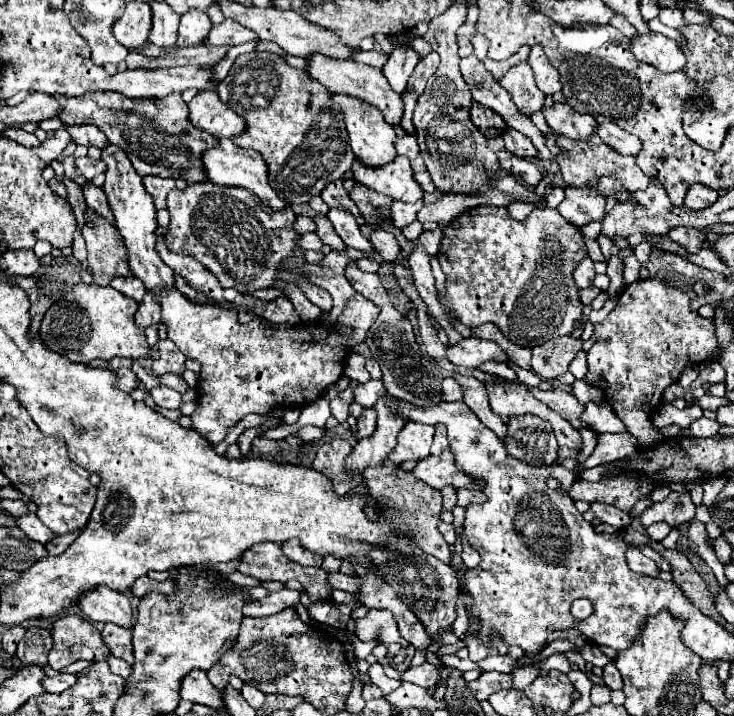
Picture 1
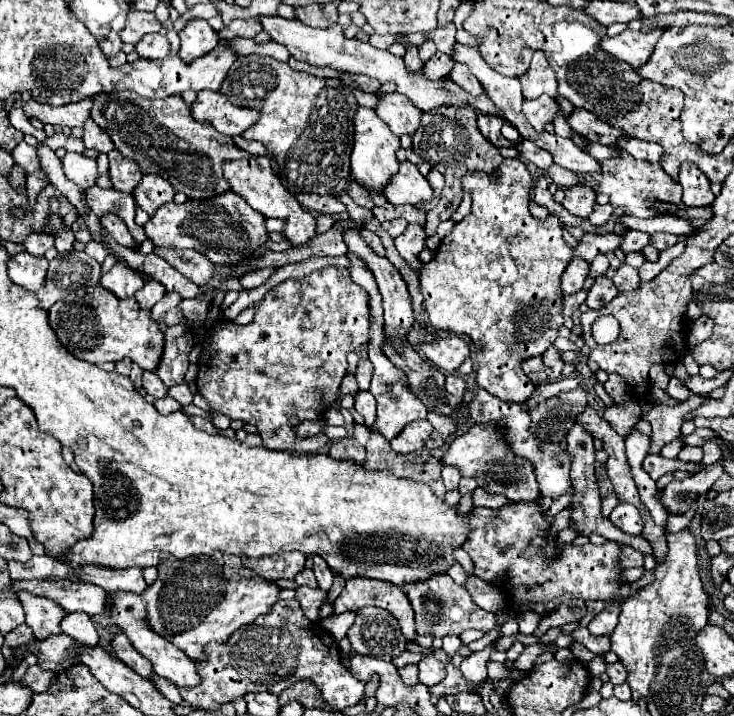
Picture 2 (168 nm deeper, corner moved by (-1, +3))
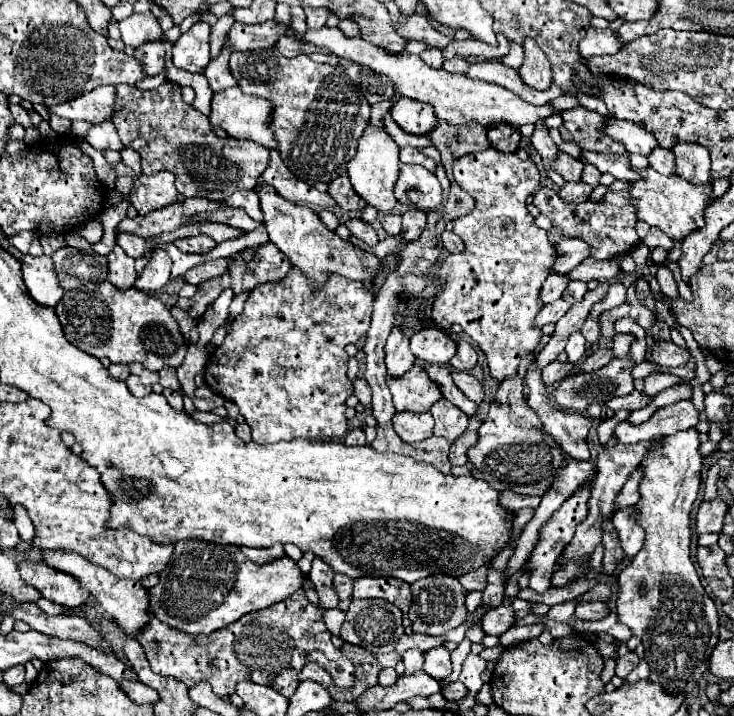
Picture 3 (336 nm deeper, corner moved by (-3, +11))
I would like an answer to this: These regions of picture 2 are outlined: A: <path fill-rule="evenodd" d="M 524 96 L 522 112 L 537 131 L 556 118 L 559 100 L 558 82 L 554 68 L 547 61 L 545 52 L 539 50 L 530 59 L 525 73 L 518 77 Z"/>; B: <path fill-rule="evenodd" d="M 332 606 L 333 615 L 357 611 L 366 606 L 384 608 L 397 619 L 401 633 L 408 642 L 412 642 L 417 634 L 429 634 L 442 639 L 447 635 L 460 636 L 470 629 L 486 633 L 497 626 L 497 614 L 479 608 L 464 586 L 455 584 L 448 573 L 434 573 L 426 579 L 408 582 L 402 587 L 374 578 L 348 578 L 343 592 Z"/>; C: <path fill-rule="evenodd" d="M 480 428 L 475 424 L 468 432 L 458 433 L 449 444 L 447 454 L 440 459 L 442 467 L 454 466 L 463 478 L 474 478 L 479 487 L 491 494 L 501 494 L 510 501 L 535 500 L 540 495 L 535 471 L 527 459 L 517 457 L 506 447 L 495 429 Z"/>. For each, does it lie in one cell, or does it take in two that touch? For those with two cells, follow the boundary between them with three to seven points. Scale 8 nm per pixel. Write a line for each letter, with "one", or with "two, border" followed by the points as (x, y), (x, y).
A: two, border (524, 98), (534, 98), (544, 93), (556, 99)
B: two, border (402, 587), (401, 590), (412, 608), (415, 629), (418, 633)
C: one

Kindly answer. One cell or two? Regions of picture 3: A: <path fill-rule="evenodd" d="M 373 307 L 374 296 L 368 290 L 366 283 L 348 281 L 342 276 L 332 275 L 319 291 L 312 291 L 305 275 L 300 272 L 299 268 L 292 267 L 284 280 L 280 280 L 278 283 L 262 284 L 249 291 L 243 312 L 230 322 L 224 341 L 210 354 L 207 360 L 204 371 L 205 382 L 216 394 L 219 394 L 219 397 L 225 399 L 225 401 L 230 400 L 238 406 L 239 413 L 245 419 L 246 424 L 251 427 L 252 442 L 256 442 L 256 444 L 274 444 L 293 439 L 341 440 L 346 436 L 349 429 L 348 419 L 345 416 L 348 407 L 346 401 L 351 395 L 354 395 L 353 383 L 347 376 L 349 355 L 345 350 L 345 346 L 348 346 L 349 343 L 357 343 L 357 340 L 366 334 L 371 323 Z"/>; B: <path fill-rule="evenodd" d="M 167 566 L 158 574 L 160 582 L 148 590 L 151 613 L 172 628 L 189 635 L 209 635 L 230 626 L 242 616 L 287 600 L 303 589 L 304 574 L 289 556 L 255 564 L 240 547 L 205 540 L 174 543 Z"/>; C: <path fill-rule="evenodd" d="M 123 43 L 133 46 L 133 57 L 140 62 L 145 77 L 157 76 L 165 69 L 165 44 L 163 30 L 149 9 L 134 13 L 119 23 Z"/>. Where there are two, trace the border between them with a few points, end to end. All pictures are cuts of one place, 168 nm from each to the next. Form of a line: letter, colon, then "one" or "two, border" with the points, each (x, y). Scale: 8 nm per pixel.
A: one
B: one
C: two, border (162, 41), (153, 40), (146, 42), (136, 49)

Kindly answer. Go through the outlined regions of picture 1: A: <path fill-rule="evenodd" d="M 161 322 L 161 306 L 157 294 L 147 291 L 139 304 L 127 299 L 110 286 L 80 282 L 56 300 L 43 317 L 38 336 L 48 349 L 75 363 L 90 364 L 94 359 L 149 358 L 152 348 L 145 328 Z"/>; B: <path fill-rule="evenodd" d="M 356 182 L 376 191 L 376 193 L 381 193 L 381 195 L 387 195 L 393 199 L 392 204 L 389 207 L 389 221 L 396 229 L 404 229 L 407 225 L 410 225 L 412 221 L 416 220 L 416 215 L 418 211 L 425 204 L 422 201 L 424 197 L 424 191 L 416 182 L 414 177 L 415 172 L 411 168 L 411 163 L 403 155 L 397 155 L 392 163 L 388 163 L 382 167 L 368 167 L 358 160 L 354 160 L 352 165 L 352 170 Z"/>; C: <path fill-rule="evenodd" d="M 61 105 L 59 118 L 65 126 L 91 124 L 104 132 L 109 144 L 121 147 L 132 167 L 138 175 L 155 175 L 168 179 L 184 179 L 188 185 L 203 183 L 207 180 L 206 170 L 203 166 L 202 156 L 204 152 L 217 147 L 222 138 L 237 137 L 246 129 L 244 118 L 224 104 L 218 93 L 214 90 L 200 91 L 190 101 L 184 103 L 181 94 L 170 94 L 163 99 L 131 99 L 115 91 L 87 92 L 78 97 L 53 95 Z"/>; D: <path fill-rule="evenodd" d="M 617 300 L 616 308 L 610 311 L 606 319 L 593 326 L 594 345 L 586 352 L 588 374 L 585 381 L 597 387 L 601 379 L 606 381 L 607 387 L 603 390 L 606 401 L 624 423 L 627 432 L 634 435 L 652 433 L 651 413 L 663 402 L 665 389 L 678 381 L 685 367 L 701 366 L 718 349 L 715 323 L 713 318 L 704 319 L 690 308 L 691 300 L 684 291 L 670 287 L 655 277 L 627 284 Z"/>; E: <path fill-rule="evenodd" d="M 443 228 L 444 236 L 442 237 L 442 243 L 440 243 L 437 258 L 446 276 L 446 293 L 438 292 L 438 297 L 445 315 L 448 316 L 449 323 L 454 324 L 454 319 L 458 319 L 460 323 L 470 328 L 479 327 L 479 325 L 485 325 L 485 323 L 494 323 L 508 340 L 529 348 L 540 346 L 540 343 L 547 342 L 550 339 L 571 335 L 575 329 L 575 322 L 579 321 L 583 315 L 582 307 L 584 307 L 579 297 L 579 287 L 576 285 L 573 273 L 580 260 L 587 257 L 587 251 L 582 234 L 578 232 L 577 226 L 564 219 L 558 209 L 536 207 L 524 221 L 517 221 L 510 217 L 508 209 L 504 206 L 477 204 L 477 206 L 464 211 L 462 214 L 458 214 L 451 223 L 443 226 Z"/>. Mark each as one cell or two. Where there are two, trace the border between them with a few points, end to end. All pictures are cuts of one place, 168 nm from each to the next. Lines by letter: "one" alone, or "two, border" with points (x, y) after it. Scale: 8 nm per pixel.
A: two, border (138, 304), (134, 314), (134, 321), (137, 326), (144, 328)
B: two, border (393, 200), (413, 203), (421, 200)
C: two, border (188, 104), (189, 122), (193, 126), (212, 134), (218, 140)
D: one
E: one

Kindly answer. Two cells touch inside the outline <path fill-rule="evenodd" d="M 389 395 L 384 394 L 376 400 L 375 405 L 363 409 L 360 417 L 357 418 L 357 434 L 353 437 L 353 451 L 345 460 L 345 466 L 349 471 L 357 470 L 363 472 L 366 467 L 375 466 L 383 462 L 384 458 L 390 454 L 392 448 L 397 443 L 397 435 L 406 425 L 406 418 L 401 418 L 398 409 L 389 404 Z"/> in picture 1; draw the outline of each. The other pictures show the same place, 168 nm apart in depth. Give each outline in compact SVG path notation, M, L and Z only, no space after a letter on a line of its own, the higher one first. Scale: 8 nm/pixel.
M384 394L373 405L377 412L376 429L370 437L354 441L353 451L345 460L349 471L363 472L366 467L383 462L397 443L397 435L406 425L406 418L401 418L398 409L389 404L389 395Z
M374 407L363 409L360 417L357 418L357 434L353 437L354 441L370 437L374 433L377 424L377 412Z

